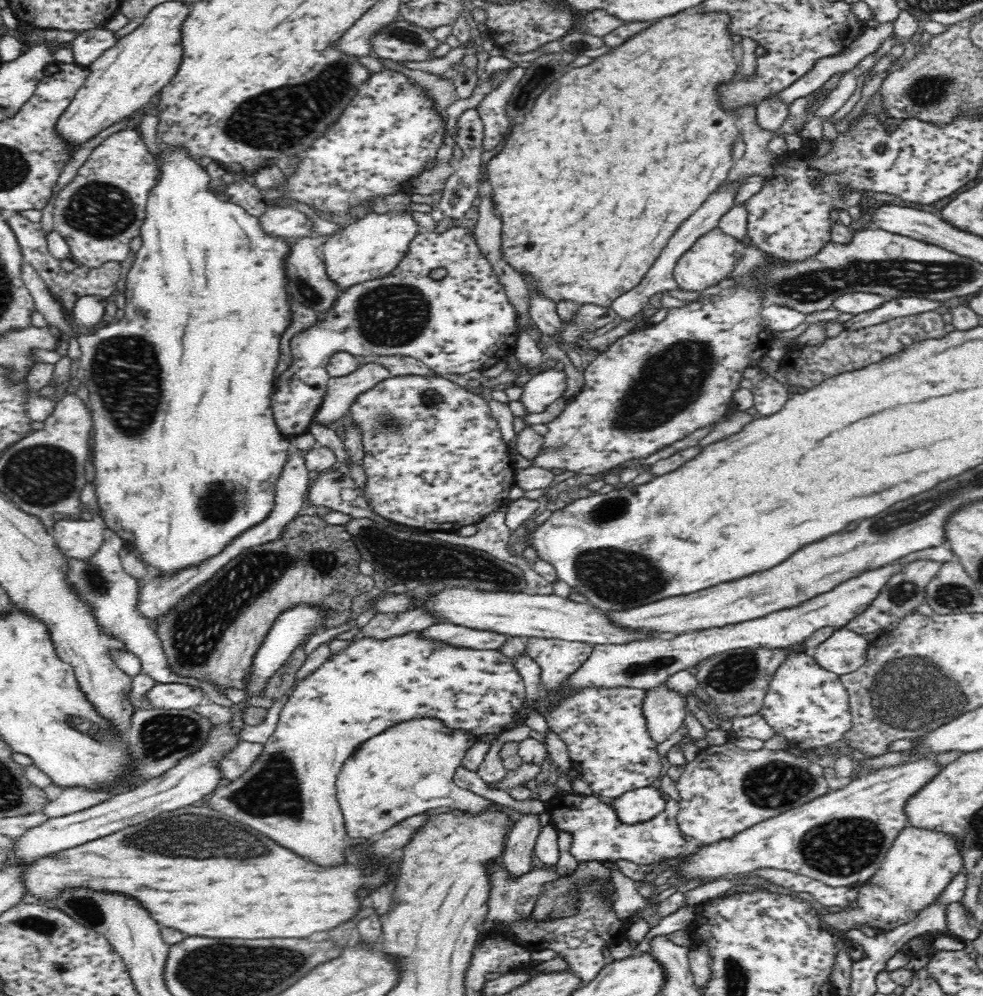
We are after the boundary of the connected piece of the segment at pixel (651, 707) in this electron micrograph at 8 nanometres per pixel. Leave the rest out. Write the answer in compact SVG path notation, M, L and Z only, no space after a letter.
M664 684L645 690L642 712L652 740L666 742L688 716L688 695Z

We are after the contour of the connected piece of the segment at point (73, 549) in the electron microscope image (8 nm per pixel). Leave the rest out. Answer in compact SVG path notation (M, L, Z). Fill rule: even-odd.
M57 517L52 536L68 558L88 562L100 550L106 527L102 518L88 521L79 517Z

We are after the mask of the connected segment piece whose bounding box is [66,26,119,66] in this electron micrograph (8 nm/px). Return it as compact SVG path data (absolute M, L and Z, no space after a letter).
M100 26L85 30L66 46L72 50L75 64L89 66L103 52L116 46L118 40L118 34L114 30Z

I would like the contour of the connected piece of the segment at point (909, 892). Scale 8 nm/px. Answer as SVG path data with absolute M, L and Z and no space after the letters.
M908 824L898 834L889 852L885 855L879 872L863 885L856 898L857 908L834 914L819 914L821 922L848 932L858 924L870 924L876 931L884 932L900 926L918 916L921 910L936 902L936 898L952 877L964 867L963 852L958 835L940 829L928 829Z

